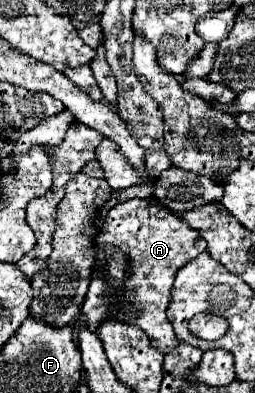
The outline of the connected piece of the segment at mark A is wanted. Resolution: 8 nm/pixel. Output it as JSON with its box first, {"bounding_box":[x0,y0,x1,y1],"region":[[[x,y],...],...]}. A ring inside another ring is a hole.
{"bounding_box":[74,197,206,353],"region":[[[148,197],[148,199],[130,199],[112,207],[100,229],[98,241],[116,245],[128,255],[132,265],[130,277],[126,281],[126,291],[108,299],[106,297],[110,293],[106,291],[108,285],[102,279],[102,275],[96,271],[90,281],[82,311],[74,321],[76,327],[86,327],[90,331],[96,331],[98,323],[104,321],[110,313],[110,317],[114,319],[140,327],[154,341],[154,345],[160,347],[162,353],[168,353],[172,349],[172,331],[168,327],[166,307],[170,303],[172,281],[176,277],[176,271],[184,267],[184,263],[188,263],[190,259],[194,259],[206,249],[204,239],[196,229],[184,223],[182,217],[168,211],[158,199]]]}

